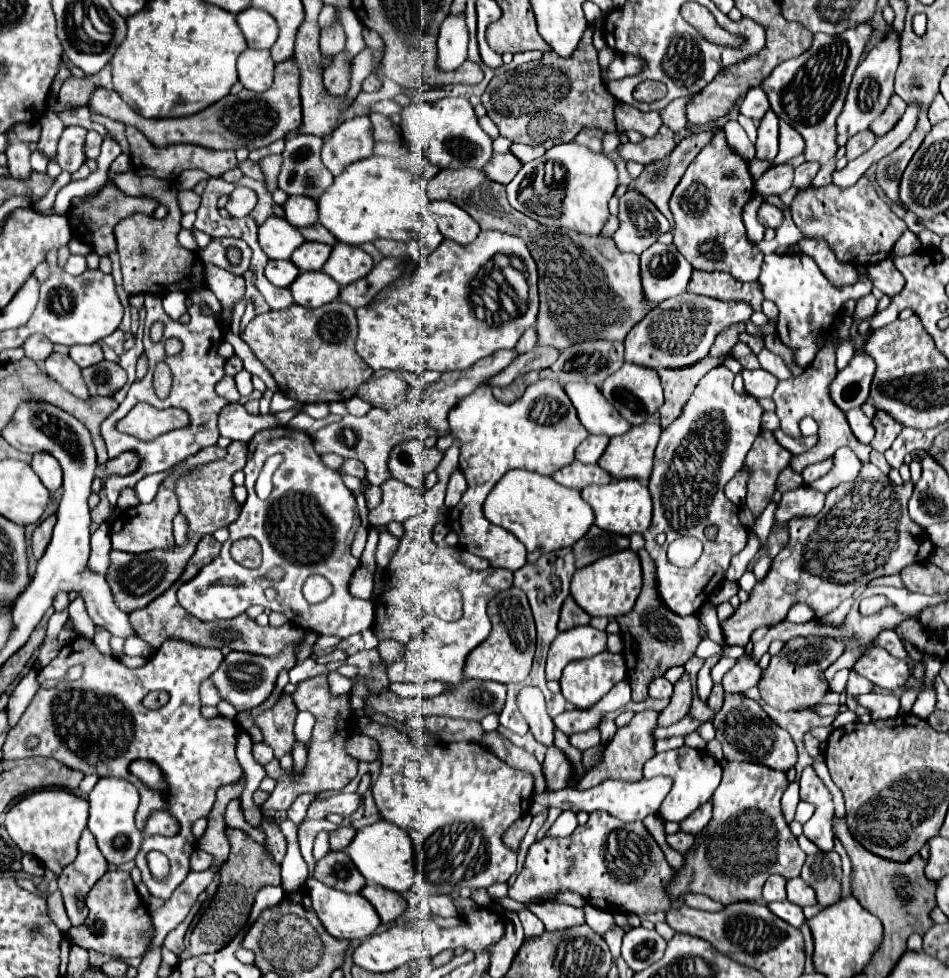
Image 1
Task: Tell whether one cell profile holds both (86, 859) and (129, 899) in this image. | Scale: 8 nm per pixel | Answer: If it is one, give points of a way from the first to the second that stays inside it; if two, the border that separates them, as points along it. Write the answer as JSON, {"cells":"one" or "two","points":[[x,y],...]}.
{"cells":"two","points":[[72,927],[81,926],[87,919],[88,908],[85,902],[87,894],[97,883],[97,880],[105,872],[108,872],[110,867]]}

